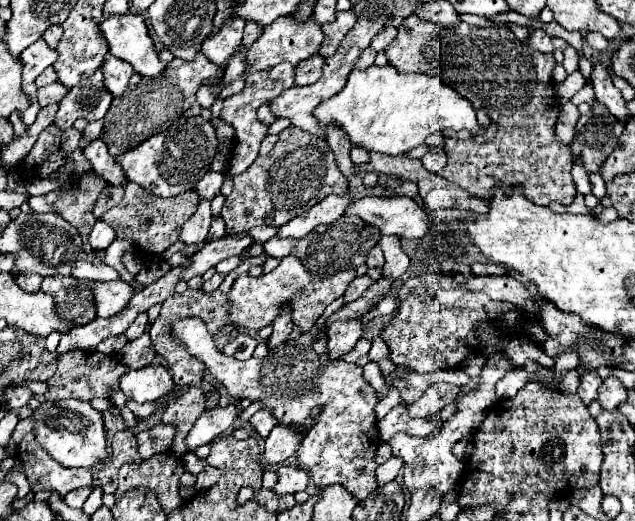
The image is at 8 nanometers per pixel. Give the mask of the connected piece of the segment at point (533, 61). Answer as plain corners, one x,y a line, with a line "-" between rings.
408,16
402,26
398,28
398,36
392,40
392,44
386,48
386,56
390,64
403,74
423,73
428,76
438,76
440,80
460,92
460,96
468,98
476,108
486,108
492,122
498,124
498,136
494,142
488,144
474,144
470,140
470,146
460,146
456,152
450,152
450,144
446,142
446,154
448,164
442,170
442,176
464,188
468,194
478,198
490,198
490,188
494,184
502,186
522,186
524,196
532,200
534,204
548,206
550,202
560,204
572,204
576,196
576,186
572,182
572,156
570,148
566,144
560,144
554,138
554,124
560,112
560,104
554,98
554,84
552,84
552,70
556,66
556,60
552,54
542,54
524,46
516,40
516,36
506,26
488,26
488,28
474,28
470,24
458,24
454,28
442,28
434,22
422,20
418,16

